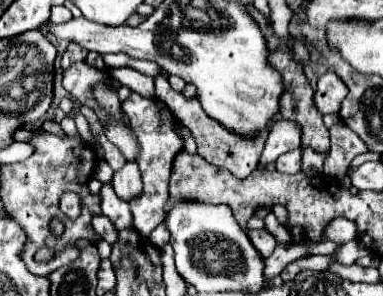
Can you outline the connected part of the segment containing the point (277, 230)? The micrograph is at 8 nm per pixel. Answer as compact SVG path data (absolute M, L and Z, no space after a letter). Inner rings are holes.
M272 211L268 213L268 217L264 219L264 223L266 223L266 229L276 237L276 241L280 241L280 243L288 243L288 241L292 241L292 235L276 221L276 217Z

